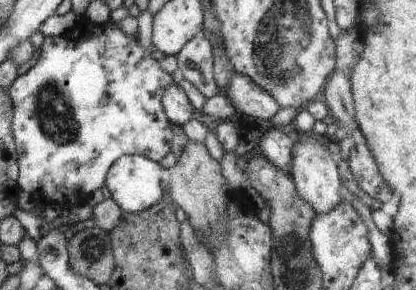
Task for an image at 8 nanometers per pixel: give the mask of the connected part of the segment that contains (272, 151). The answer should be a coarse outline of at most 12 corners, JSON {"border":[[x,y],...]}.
{"border":[[275,128],[260,139],[264,158],[287,170],[295,142]]}

